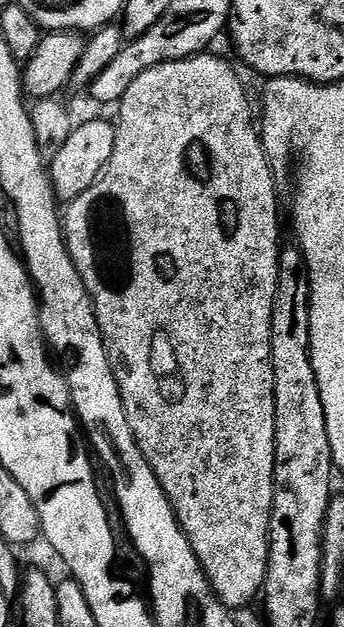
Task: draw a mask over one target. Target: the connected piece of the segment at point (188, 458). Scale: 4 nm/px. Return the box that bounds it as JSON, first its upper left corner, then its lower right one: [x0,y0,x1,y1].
[65,53,279,609]

